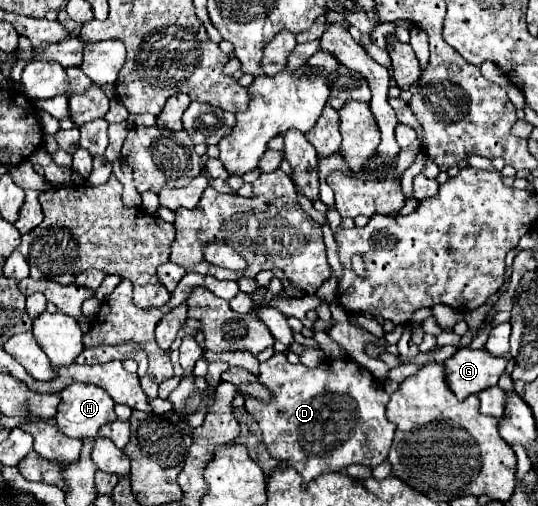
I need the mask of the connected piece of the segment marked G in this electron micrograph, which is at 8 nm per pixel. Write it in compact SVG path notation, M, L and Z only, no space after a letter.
M458 348L456 354L444 362L446 384L458 400L466 400L470 394L496 386L504 368L504 358L472 348Z

